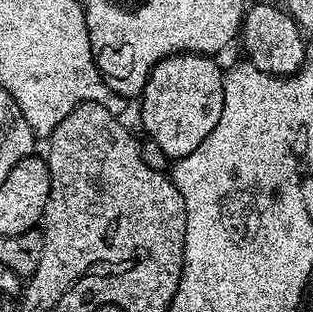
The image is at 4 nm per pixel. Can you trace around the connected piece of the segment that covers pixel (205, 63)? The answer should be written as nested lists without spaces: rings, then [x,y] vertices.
[[[179,52],[168,58],[164,58],[155,68],[150,71],[148,82],[144,86],[140,103],[142,103],[142,128],[146,131],[145,135],[164,154],[170,156],[171,161],[184,158],[212,134],[216,122],[220,122],[220,110],[224,110],[224,86],[222,77],[224,68],[217,64],[215,57],[210,54],[200,52]]]

